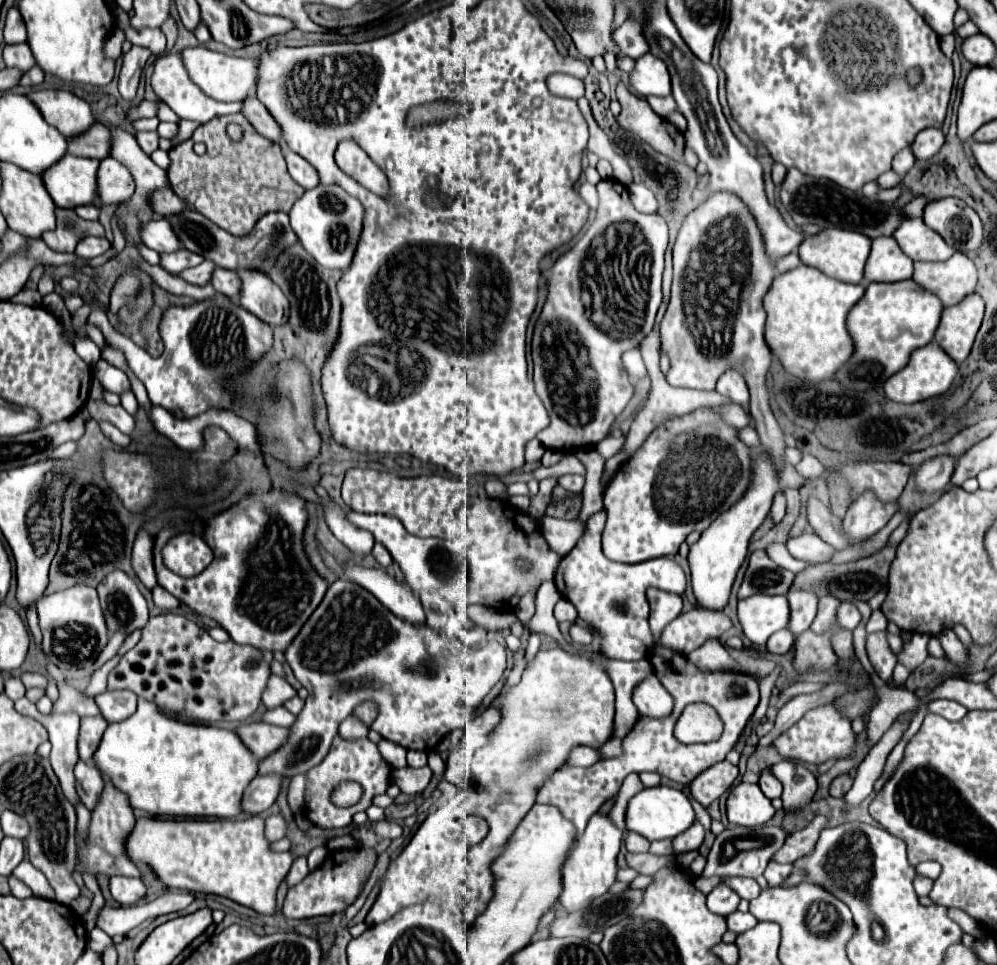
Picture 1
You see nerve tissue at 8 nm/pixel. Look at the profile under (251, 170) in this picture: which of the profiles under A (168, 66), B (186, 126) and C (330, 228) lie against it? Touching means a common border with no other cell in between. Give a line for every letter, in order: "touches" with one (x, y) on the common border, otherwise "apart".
A: touches (218, 116)
B: touches (189, 137)
C: touches (295, 201)

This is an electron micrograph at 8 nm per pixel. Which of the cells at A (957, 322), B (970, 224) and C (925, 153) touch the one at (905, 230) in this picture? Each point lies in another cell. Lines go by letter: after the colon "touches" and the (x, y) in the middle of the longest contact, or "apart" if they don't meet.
A: apart
B: touches (938, 233)
C: apart

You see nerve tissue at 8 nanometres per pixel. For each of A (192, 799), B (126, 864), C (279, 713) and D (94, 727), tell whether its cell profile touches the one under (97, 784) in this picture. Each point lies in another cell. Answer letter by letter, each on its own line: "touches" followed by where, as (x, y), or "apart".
A: touches (98, 769)
B: touches (100, 795)
C: apart
D: touches (85, 761)

